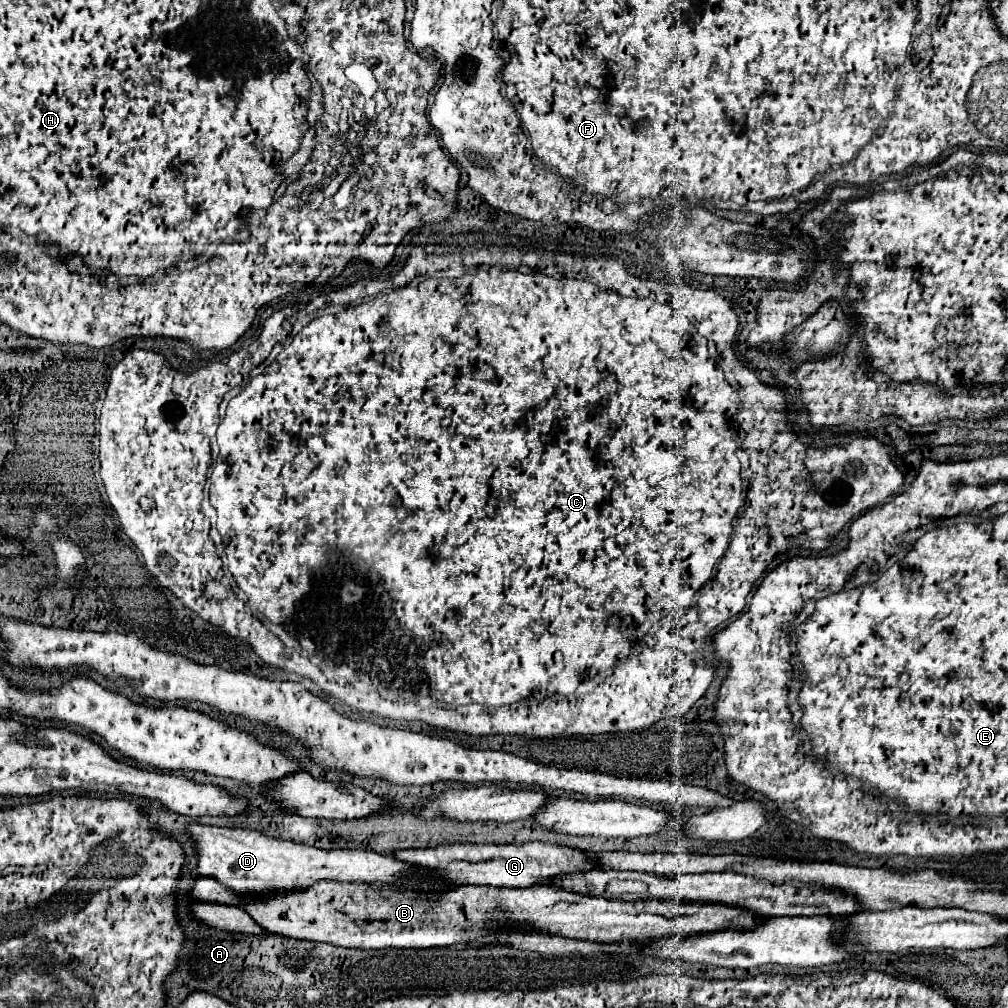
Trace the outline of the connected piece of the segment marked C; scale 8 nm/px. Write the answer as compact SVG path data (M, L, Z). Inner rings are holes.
M562 253L562 255L572 255L572 261L570 261L570 271L566 271L566 273L567 273L567 274L566 274L566 275L565 275L565 276L564 276L564 277L561 277L561 278L560 278L560 281L558 281L558 279L552 279L552 277L544 277L544 275L542 275L542 273L538 273L538 271L530 271L530 269L526 269L526 271L524 271L524 273L520 273L520 271L518 271L518 269L494 269L494 267L482 267L482 269L474 269L474 271L468 271L468 273L466 273L466 275L462 275L462 277L460 277L460 279L430 279L430 278L431 278L431 277L430 277L430 276L428 276L428 275L425 275L425 274L424 274L424 275L420 275L420 274L419 274L419 275L417 275L417 276L416 276L416 277L415 277L415 278L414 278L414 279L412 279L412 280L411 280L411 281L410 281L410 282L409 282L409 283L408 283L408 284L407 284L407 285L406 285L406 286L403 286L403 287L400 287L400 288L397 288L397 289L392 289L392 287L391 287L391 282L390 282L390 280L391 280L391 278L389 278L389 279L387 279L387 280L383 280L383 281L377 281L377 282L376 282L376 280L372 280L372 279L369 279L369 282L368 282L368 280L367 280L367 279L366 279L366 278L361 278L361 279L363 279L363 280L364 280L364 281L363 281L363 286L364 286L364 289L362 289L362 284L353 284L353 285L351 285L351 286L347 286L347 287L344 287L344 288L342 288L342 289L340 289L340 290L338 290L338 291L336 291L336 315L334 315L334 313L328 313L328 315L320 315L320 317L314 317L314 319L312 319L312 321L310 321L310 323L308 323L308 325L306 325L306 327L302 327L302 331L300 331L300 333L298 333L298 335L296 335L296 337L294 337L294 339L292 339L292 341L290 341L290 343L288 343L288 345L284 345L284 347L282 347L282 351L280 351L280 353L278 353L278 355L276 355L276 357L274 357L274 361L270 361L270 363L266 363L266 367L264 367L264 369L262 369L262 371L260 371L260 373L256 373L256 375L252 375L252 379L250 379L250 381L248 381L248 383L246 383L246 385L244 385L244 387L242 387L242 391L240 391L240 393L238 393L238 394L236 394L236 395L235 395L235 396L233 396L233 397L232 397L232 399L230 399L230 403L228 403L228 407L226 407L226 408L225 408L225 409L223 409L223 410L222 410L222 409L221 409L221 403L222 403L222 399L223 399L223 397L224 397L224 395L226 395L226 393L228 393L228 391L230 391L230 389L232 389L232 387L236 387L236 385L238 385L238 383L240 383L240 381L244 381L244 379L248 379L248 377L250 377L250 371L252 371L252 369L254 369L254 367L258 367L258 365L260 365L260 363L263 363L263 362L264 362L264 361L265 361L265 360L266 360L266 359L267 359L267 357L268 357L268 356L269 356L269 354L270 354L270 352L271 352L271 351L272 351L272 349L273 349L273 348L274 348L274 347L275 347L275 346L276 346L276 345L278 345L278 344L283 344L283 343L284 343L284 342L285 342L285 341L286 341L286 339L287 339L287 336L288 336L288 335L289 335L289 334L290 334L290 332L291 332L291 330L292 330L292 327L293 327L293 324L294 324L294 322L295 322L295 321L296 321L296 315L294 315L294 314L295 314L295 313L294 313L294 311L293 311L293 307L292 307L292 306L286 306L286 307L284 307L284 308L282 308L282 309L280 309L280 310L278 310L278 311L276 311L276 312L274 312L274 313L273 313L273 314L272 314L272 315L271 315L271 316L270 316L270 317L269 317L269 318L268 318L268 319L267 319L267 320L266 320L266 321L265 321L265 322L264 322L264 324L263 324L263 329L262 329L262 332L261 332L261 334L260 334L260 336L259 336L259 337L258 337L258 339L257 339L257 340L256 340L256 341L254 341L254 342L253 342L253 343L252 343L252 344L251 344L251 345L250 345L250 346L249 346L249 347L248 347L248 348L246 348L246 349L240 349L240 351L236 351L236 352L233 352L233 353L232 353L232 354L231 354L231 355L230 355L230 357L226 357L226 359L220 359L220 361L212 361L212 363L208 363L208 365L206 365L206 367L200 367L200 369L194 369L194 371L190 371L190 373L184 373L184 371L178 371L178 369L172 369L172 367L170 367L170 363L168 363L168 361L166 361L166 357L164 357L164 355L160 355L160 353L156 353L156 351L146 351L146 349L134 349L134 351L130 351L130 353L128 353L128 355L126 355L126 357L124 357L124 359L122 359L122 361L120 361L120 363L118 363L118 365L116 365L116 367L114 367L114 369L112 369L112 373L110 373L110 381L108 381L108 391L106 391L106 399L104 399L104 405L102 405L102 411L100 411L100 475L102 475L102 481L104 481L104 487L106 487L106 493L108 493L108 499L110 499L110 503L112 503L112 507L114 507L114 509L116 509L116 511L118 511L118 513L120 513L120 523L122 523L122 527L124 527L124 533L126 533L126 535L128 535L128 537L130 537L130 539L132 539L132 543L134 543L134 545L136 545L136 547L138 547L138 549L140 549L140 553L142 553L142 555L144 555L144 561L146 561L146 569L148 569L148 571L150 571L150 573L152 573L152 575L154 575L154 577L156 577L156 579L158 579L158 581L160 581L160 585L164 585L164 587L166 587L166 589L170 589L170 591L172 591L172 593L174 593L174 595L176 595L176 597L178 597L178 599L182 599L182 601L184 601L184 605L186 605L186 607L190 607L190 609L192 609L192 611L196 611L196 613L198 613L198 615L200 615L200 617L202 617L202 619L206 619L206 621L210 621L210 623L214 623L214 625L218 625L218 627L222 627L222 629L224 629L224 631L226 631L226 633L228 633L228 635L230 635L230 637L238 637L238 639L242 639L242 641L246 641L246 643L248 643L248 645L250 645L250 647L252 647L252 649L254 649L254 651L256 651L256 653L258 653L258 657L260 657L260 659L262 659L262 661L264 661L264 663L268 663L268 665L272 665L272 667L280 667L280 669L286 669L286 671L292 671L292 673L296 673L296 675L302 675L302 677L308 677L308 679L312 679L312 681L314 681L314 683L316 683L316 685L318 685L318 687L322 687L322 691L324 691L324 693L330 693L330 695L332 695L332 697L338 697L338 699L342 699L342 701L344 701L344 703L346 703L346 705L350 705L350 707L356 707L356 709L358 709L358 711L362 711L362 713L376 713L376 715L382 715L382 717L390 717L390 719L408 719L408 721L410 721L410 719L412 719L412 721L424 721L424 723L430 723L430 725L434 725L434 727L444 727L444 729L452 729L452 731L462 731L462 733L468 733L468 735L492 735L492 733L504 733L504 735L506 735L506 733L516 733L516 735L526 735L526 737L556 737L556 735L598 735L598 733L614 733L614 731L636 731L636 729L646 729L646 727L650 727L650 725L652 725L652 723L656 723L656 721L660 721L660 719L668 719L668 717L680 717L680 715L684 715L684 713L686 713L686 711L688 711L688 709L690 709L690 707L692 707L692 705L694 705L694 703L696 703L696 701L698 701L698 699L700 699L700 697L702 697L702 695L704 695L704 693L706 693L706 689L708 689L708 685L710 685L710 683L712 683L712 679L714 679L714 671L716 671L716 667L714 667L714 665L710 665L710 663L706 663L706 661L704 661L704 643L706 643L706 639L708 639L708 635L710 635L710 631L712 631L712 629L714 629L714 627L716 627L716 625L720 625L720 623L722 623L722 621L726 621L726 619L730 619L730 617L734 617L734 615L738 615L738 613L740 613L740 611L742 611L742 609L744 609L744 605L746 605L746 595L748 595L748 594L749 594L749 593L750 593L750 591L751 591L751 589L752 589L752 585L754 585L754 581L756 581L756 579L758 579L758 577L760 577L760 575L762 575L762 573L764 573L764 571L766 571L766 569L768 569L768 565L770 565L770 563L772 563L772 561L774 561L774 559L776 559L776 557L778 557L778 555L780 555L780 553L784 553L784 551L788 551L788 549L804 549L804 551L824 551L824 549L828 549L828 545L830 545L830 543L832 543L832 541L834 541L834 537L836 537L836 535L838 535L838 533L840 533L840 531L842 531L842 527L844 527L844 525L846 525L846 523L848 523L848 521L850 521L850 519L852 519L852 517L856 517L856 515L858 515L858 513L862 513L862 511L864 511L864 509L868 509L868 507L874 507L874 505L880 505L880 503L886 503L886 501L888 501L888 499L890 499L890 497L892 497L892 495L894 495L894 493L896 493L896 491L898 491L898 489L900 489L900 487L902 487L902 483L904 483L904 475L902 475L902 473L900 473L900 471L898 471L898 469L896 469L896 467L894 467L894 463L892 463L892 461L888 461L888 451L890 451L890 447L888 447L888 445L884 445L884 443L880 443L880 441L878 441L878 439L854 439L854 441L852 441L852 443L848 443L848 445L842 445L842 447L832 447L832 449L810 449L810 447L806 447L806 445L802 445L802 443L800 443L800 441L798 441L798 435L796 435L796 433L794 433L794 431L790 431L790 429L788 429L788 425L786 425L786 415L784 415L784 407L786 407L786 405L784 405L784 395L782 395L782 391L780 391L780 389L774 389L774 387L766 387L766 385L764 385L764 383L760 383L760 381L744 381L744 385L748 385L748 405L752 405L752 413L760 413L760 417L758 417L758 421L756 421L756 419L740 419L740 421L738 421L738 389L740 389L740 387L738 387L738 383L736 383L736 381L728 381L728 373L726 373L726 371L728 371L728 369L726 369L726 367L724 367L724 363L726 363L726 361L730 361L730 359L734 359L734 361L738 361L738 363L740 363L740 365L742 365L742 367L746 367L746 365L745 365L745 366L744 366L744 364L743 364L743 363L742 363L742 362L741 362L741 361L740 361L740 360L739 360L739 358L738 358L738 357L737 357L737 356L736 356L736 355L735 355L735 353L734 353L734 351L733 351L733 341L734 341L734 335L736 335L736 329L738 329L738 315L736 315L736 313L734 313L734 309L732 309L732 305L730 305L730 303L728 303L728 301L726 301L726 299L722 299L722 297L720 297L720 295L718 295L718 293L714 293L714 291L698 291L698 289L692 289L692 286L690 286L690 285L688 285L688 284L679 284L679 285L676 285L676 284L669 284L669 283L663 283L663 282L661 282L661 281L654 281L654 283L658 283L658 285L660 285L660 289L658 289L658 291L654 291L654 285L648 285L648 283L646 283L646 281L653 281L653 280L651 280L651 279L649 279L649 278L647 278L647 279L643 279L643 281L642 281L642 279L640 279L640 278L637 278L637 277L632 277L632 273L631 273L631 271L630 271L630 270L629 270L629 269L628 269L628 268L627 268L627 267L626 267L626 266L625 266L625 262L624 262L624 261L625 261L625 260L626 260L626 258L628 258L628 255L626 255L626 254L624 254L624 253L622 253L622 254L620 254L620 255L619 255L619 256L617 256L617 257L602 257L602 256L600 256L600 259L592 259L592 257L590 257L590 256L588 256L588 257L582 257L582 256L580 256L580 255L574 255L574 254L566 254L566 253L564 253L564 254L563 254L563 253ZM206 477L208 477L208 480L209 480L209 482L210 482L210 503L212 503L212 505L214 505L214 507L212 507L212 505L210 505L210 503L208 503L208 501L206 501L206 499L204 499L204 485L206 485ZM686 591L692 591L692 593L694 593L694 596L693 596L693 598L692 598L692 599L691 599L691 600L690 600L690 595L686 595ZM602 671L606 671L606 673L608 673L608 677L604 677L604 681L600 681L600 677L596 677L596 675L600 675L600 673L602 673ZM586 679L588 679L588 681L590 681L590 683L592 683L592 691L588 691L588 693L582 693L582 691L580 691L580 689L576 689L576 687L578 687L578 683L582 683L582 681L586 681Z

